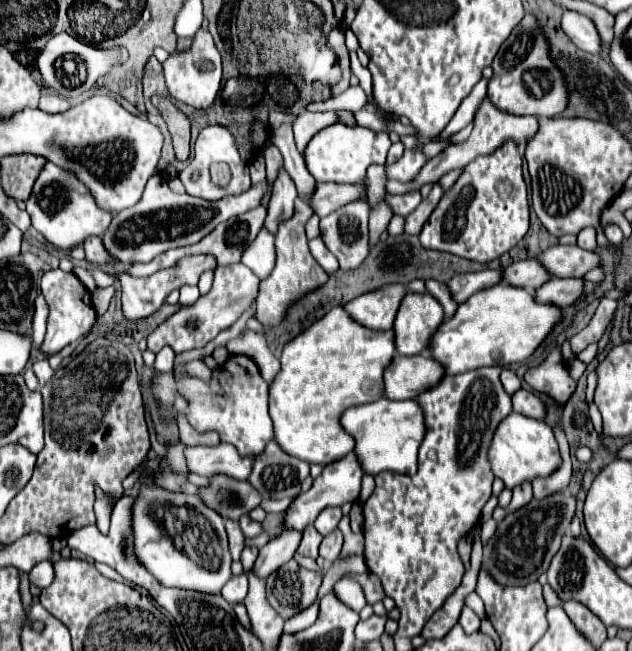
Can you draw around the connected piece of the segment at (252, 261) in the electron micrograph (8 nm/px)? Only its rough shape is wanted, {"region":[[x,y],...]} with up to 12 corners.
{"region":[[260,229],[242,263],[260,279],[276,263],[274,235]]}

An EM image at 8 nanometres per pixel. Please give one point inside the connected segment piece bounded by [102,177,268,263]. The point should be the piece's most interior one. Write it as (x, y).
(161, 220)

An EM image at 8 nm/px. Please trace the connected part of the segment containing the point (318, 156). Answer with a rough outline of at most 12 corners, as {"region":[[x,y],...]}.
{"region":[[328,125],[304,149],[316,181],[358,183],[392,141]]}

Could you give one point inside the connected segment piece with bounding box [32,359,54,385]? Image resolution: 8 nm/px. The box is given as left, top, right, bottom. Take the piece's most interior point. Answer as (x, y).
(41, 368)

